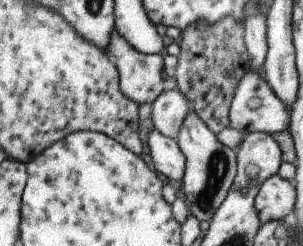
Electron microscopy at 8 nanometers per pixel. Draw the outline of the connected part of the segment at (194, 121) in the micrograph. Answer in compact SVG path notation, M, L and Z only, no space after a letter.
M190 109L186 114L182 128L178 131L177 143L182 156L184 156L184 172L180 178L182 192L190 200L190 212L202 225L209 222L214 211L220 206L226 196L232 180L234 180L237 158L235 151L218 142L215 134L204 126L204 122Z

